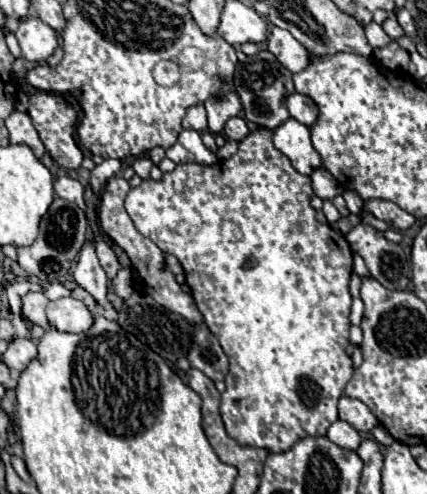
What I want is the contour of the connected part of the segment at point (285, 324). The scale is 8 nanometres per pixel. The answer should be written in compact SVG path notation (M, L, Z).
M259 128L247 134L239 142L239 150L229 160L217 162L213 166L201 166L201 164L177 164L173 172L163 174L163 180L145 180L141 186L131 188L131 192L125 198L127 214L131 216L135 228L151 238L163 252L173 254L183 270L185 280L191 288L191 294L197 302L199 312L205 318L205 324L209 330L217 336L221 342L227 358L229 358L229 374L225 376L227 390L221 394L221 418L225 424L227 434L239 444L239 446L255 446L265 448L269 452L287 452L297 440L307 436L325 436L327 428L337 420L337 402L343 394L345 384L353 376L353 360L345 352L349 344L349 308L351 308L351 294L349 294L349 278L353 268L353 254L345 240L345 236L325 224L319 224L315 220L315 210L309 204L309 198L313 196L311 190L311 178L301 176L291 164L285 154L281 154L273 142L271 142L271 130Z

